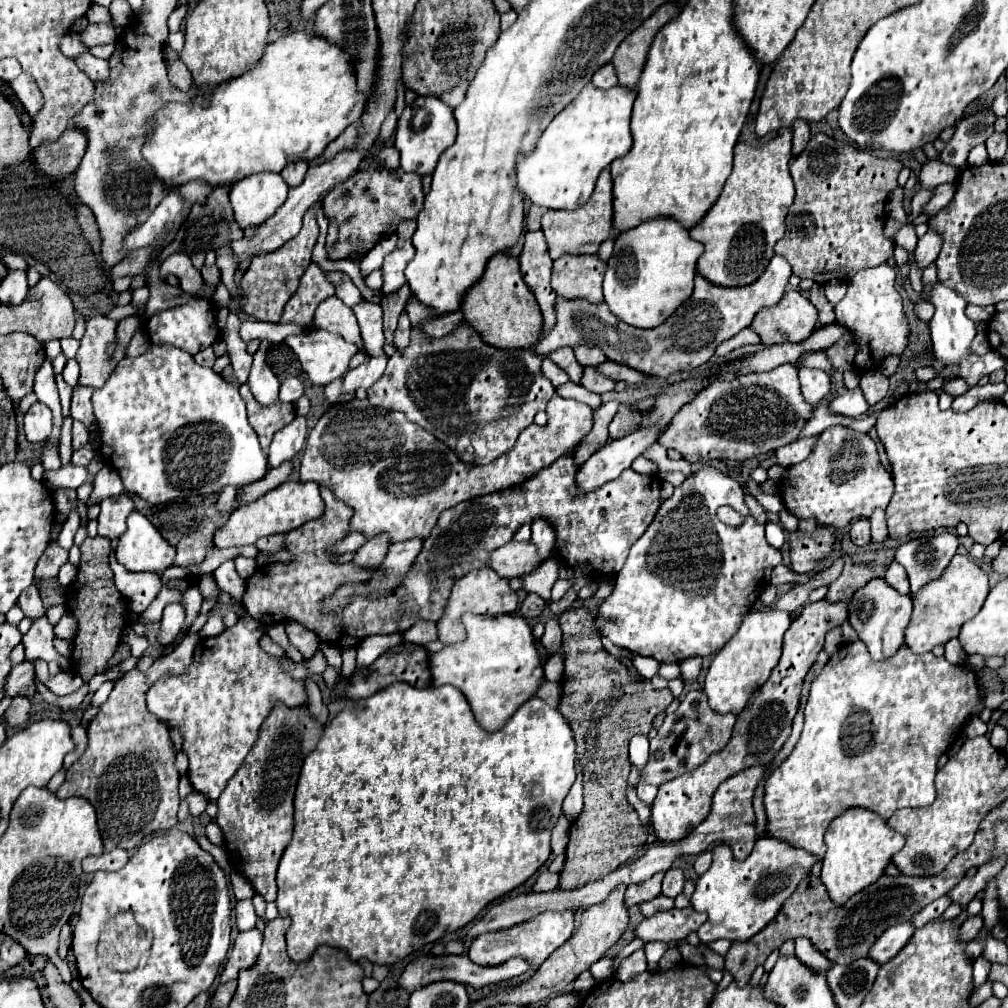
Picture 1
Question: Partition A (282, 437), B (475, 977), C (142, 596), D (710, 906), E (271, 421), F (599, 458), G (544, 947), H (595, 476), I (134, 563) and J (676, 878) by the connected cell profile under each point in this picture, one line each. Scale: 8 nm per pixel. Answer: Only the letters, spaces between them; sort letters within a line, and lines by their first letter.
A
B
C
D
E
F H
G
I
J

